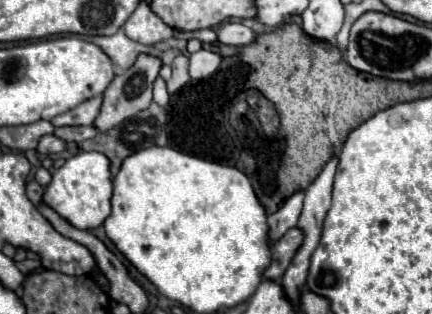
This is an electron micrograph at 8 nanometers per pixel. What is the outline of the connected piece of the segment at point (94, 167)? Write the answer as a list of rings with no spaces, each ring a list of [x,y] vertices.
[[[83,151],[73,155],[53,173],[53,181],[47,185],[43,201],[53,207],[63,219],[77,229],[95,229],[111,215],[111,169],[107,155],[99,151]]]

